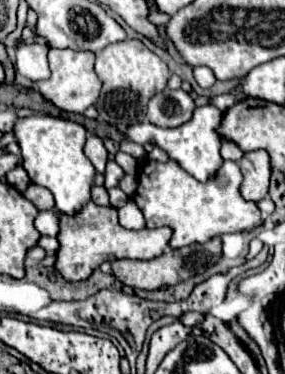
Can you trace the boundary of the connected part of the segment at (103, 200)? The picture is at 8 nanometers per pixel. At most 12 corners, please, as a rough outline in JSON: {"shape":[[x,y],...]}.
{"shape":[[103,184],[93,186],[91,200],[99,206],[109,204],[109,194]]}

